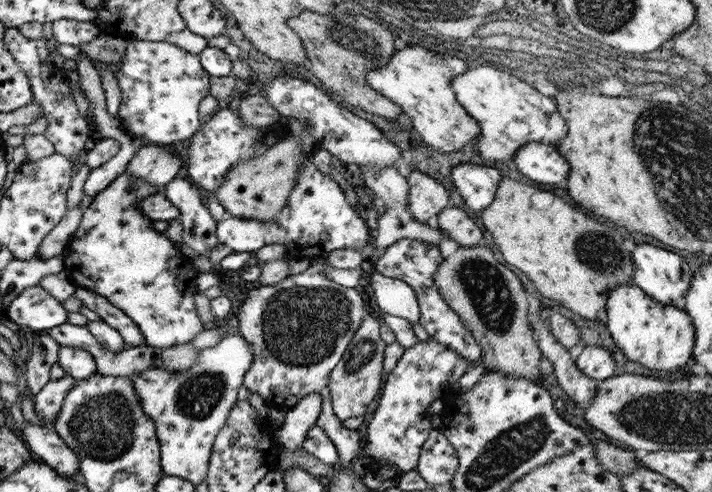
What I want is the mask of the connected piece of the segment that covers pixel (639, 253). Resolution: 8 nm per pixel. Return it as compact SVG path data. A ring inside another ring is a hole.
M633 243L631 251L632 282L648 297L659 304L671 305L682 310L685 304L685 293L688 289L692 274L691 267L679 253L655 247L646 243Z

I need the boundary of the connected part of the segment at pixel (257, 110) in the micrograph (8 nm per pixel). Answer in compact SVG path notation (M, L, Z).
M259 94L245 96L241 101L239 99L239 105L235 110L238 117L252 127L261 128L281 119L278 112L266 101L265 96Z

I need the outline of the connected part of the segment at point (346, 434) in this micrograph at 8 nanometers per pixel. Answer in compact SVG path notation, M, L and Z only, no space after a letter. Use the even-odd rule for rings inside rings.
M324 256L314 257L310 260L305 271L289 275L272 285L261 285L247 292L242 307L236 311L238 320L238 334L244 338L253 353L251 368L243 375L242 385L249 393L259 395L268 407L287 412L299 400L309 394L319 395L320 409L314 425L323 430L323 433L333 443L337 453L337 466L347 468L361 455L362 436L360 430L347 430L341 426L341 421L333 415L331 396L326 388L326 381L335 364L339 363L341 356L355 334L356 328L361 324L365 310L363 309L363 294L360 289L347 288L325 277L323 273Z

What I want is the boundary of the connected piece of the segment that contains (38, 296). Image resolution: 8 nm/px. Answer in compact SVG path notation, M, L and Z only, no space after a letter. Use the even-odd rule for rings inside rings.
M38 284L24 288L3 311L8 320L19 324L22 327L27 326L36 334L45 333L49 328L66 322L67 311L63 309L61 302L53 298L46 290L43 290Z

